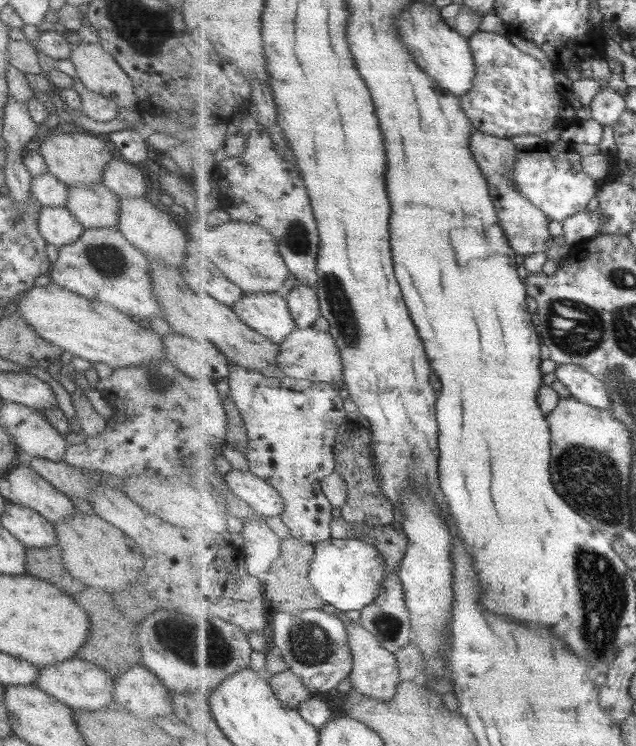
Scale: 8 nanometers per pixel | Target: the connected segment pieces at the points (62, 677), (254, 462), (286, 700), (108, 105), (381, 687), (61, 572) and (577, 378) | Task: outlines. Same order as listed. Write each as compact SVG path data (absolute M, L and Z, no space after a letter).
M77 656L38 667L34 685L71 709L92 711L112 701L113 677L99 665Z
M232 363L224 391L236 402L248 430L248 448L246 450L249 471L259 476L265 483L273 486L284 500L284 511L279 517L289 535L318 543L332 538L333 505L322 490L321 480L335 473L337 456L334 444L339 427L347 422L347 412L337 384L297 380L289 376L268 377L263 373L240 367Z
M290 668L268 676L268 679L272 689L276 691L277 698L280 698L286 707L298 710L302 702L312 698L308 686Z
M76 79L72 84L72 88L75 89L80 96L81 106L79 110L83 112L85 117L101 124L102 122L117 119L118 106L112 100L89 90Z
M359 620L346 625L346 629L348 630L349 648L352 650L354 658L353 670L348 676L352 686L363 694L383 702L394 699L397 694L399 681L401 681L396 655L392 651L387 650L379 642L376 635L371 634Z
M51 545L45 548L26 547L24 552L24 572L32 577L51 582L65 594L75 594L85 588L81 582L67 574L62 562L60 546Z
M557 365L555 369L557 380L561 381L573 397L579 402L590 404L600 409L612 406L608 386L605 381L597 378L579 365Z

